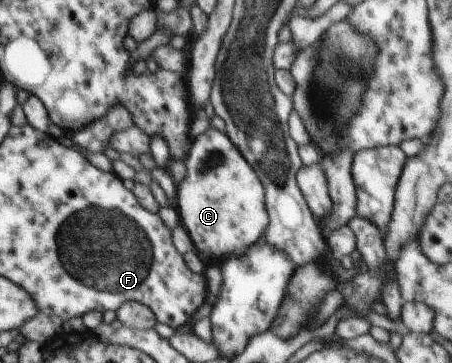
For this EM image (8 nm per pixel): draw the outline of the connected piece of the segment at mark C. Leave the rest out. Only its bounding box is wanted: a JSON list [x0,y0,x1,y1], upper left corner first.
[175,127,270,262]

